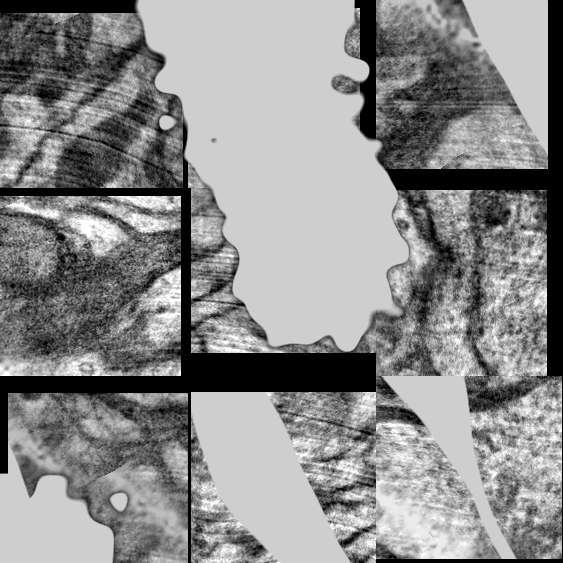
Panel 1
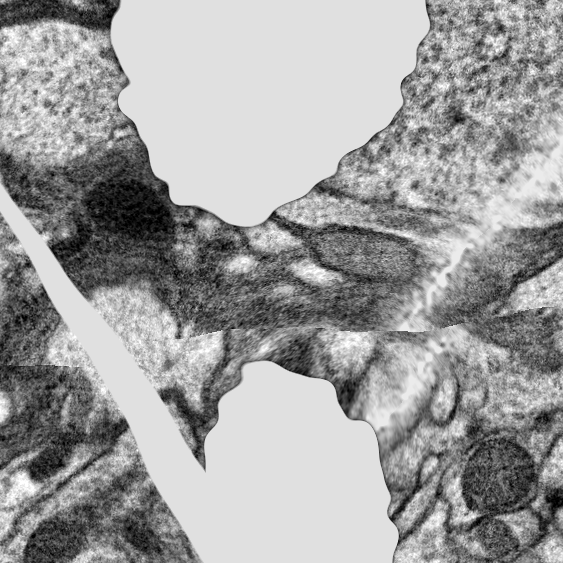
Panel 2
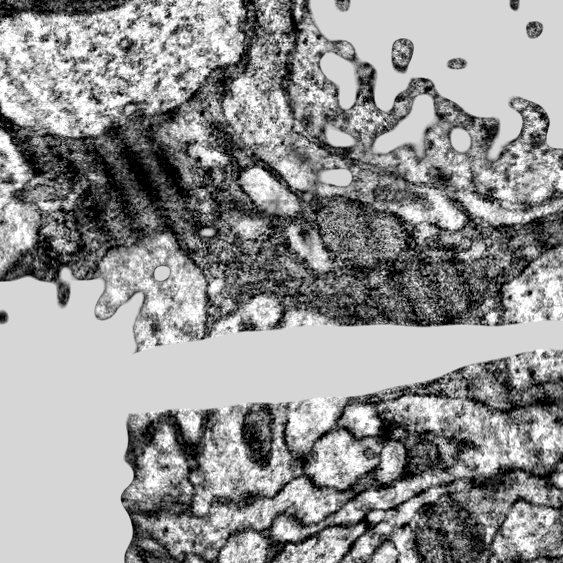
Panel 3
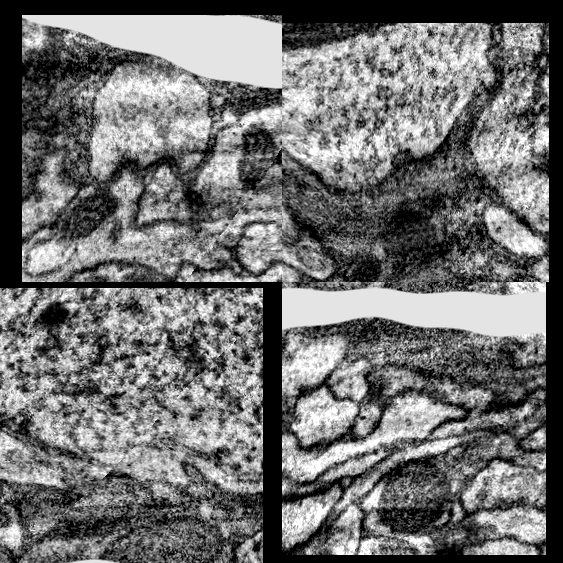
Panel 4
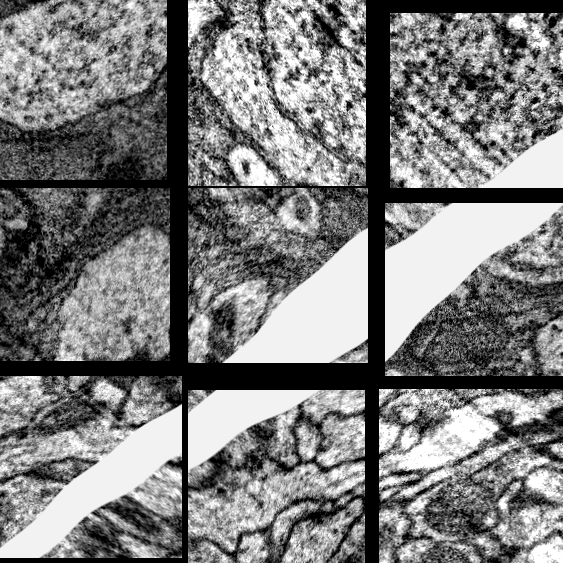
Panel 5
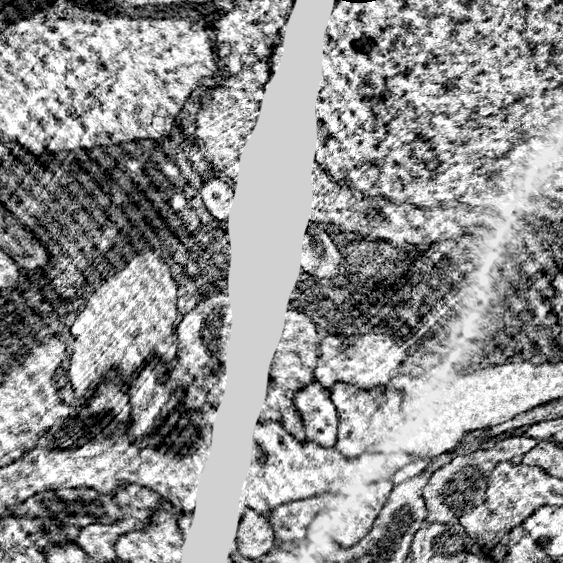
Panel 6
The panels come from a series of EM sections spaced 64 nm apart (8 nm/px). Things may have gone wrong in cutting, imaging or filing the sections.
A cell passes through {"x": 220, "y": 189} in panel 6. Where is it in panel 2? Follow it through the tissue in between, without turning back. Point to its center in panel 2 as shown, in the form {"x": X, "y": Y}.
{"x": 267, "y": 236}

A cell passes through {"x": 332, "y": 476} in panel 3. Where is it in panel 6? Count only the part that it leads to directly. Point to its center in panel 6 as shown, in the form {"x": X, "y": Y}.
{"x": 375, "y": 418}

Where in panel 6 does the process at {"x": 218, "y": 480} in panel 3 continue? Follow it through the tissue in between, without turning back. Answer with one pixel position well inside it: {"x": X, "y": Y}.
{"x": 215, "y": 338}

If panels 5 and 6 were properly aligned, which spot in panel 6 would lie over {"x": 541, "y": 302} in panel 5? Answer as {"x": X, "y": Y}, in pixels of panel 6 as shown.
{"x": 554, "y": 244}

